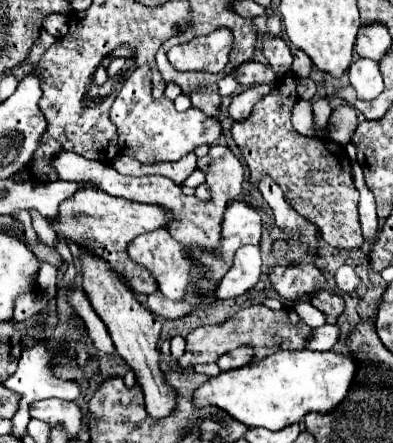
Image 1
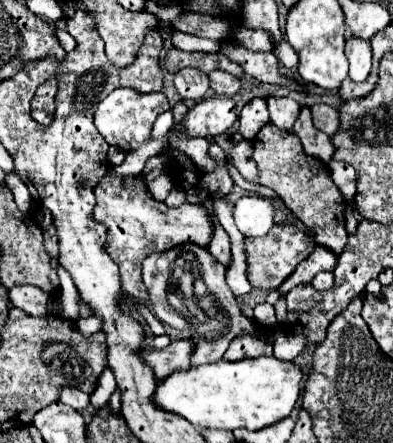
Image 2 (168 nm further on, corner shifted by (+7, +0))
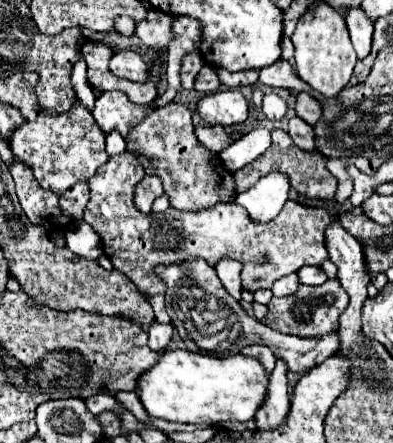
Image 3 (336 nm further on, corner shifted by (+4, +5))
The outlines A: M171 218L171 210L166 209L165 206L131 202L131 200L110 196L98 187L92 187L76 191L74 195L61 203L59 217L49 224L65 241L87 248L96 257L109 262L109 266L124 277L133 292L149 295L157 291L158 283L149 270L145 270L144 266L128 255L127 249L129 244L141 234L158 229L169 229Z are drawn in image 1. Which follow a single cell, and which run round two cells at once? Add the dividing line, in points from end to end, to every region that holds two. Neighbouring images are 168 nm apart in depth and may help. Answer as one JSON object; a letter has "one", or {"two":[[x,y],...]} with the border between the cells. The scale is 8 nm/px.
{"A":"one"}

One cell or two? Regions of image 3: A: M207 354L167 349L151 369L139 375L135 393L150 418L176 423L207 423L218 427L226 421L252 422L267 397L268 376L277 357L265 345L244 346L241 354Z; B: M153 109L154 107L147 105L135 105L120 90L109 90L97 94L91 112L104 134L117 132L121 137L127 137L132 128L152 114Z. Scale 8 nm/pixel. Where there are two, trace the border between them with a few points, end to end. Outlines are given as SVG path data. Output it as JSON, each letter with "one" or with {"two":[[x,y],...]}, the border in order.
{"A":{"two":[[240,354],[254,357],[269,373]]},"B":"one"}

